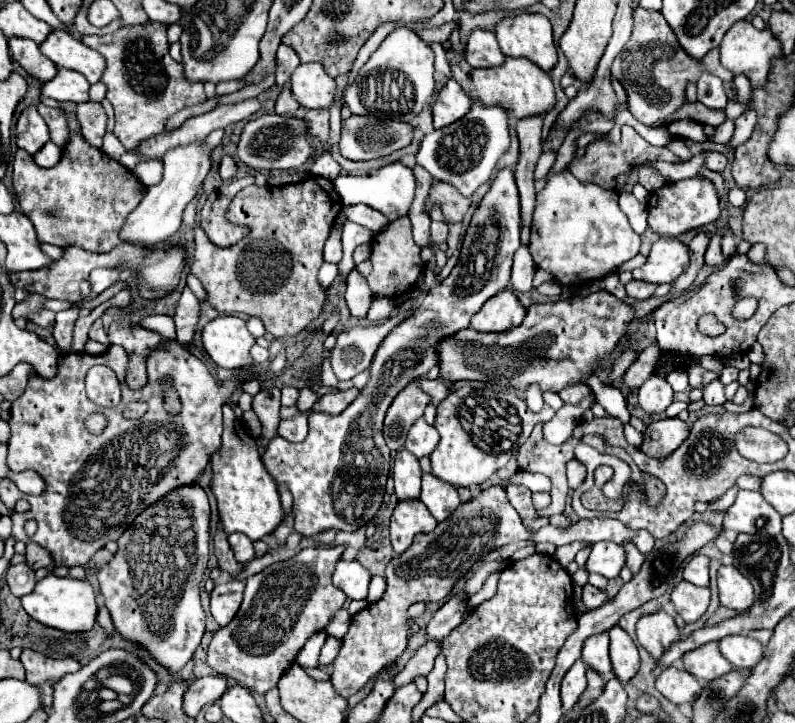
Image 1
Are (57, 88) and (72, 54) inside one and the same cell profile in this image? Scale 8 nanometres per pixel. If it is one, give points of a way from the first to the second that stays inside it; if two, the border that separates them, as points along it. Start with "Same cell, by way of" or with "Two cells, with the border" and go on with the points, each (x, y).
Two cells, with the border (58, 68), (68, 68), (69, 70), (80, 72), (85, 78), (87, 78), (90, 85)

